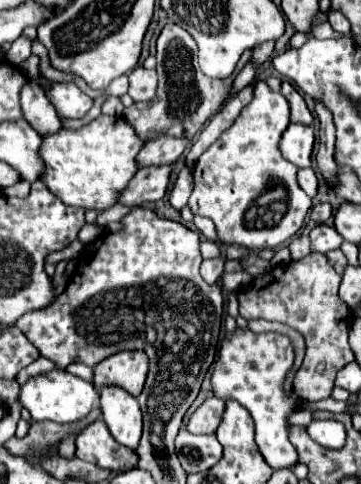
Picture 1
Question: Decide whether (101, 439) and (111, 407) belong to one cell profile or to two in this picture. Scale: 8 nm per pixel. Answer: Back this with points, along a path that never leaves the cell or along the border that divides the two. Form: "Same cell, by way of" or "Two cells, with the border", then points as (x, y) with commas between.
Two cells, with the border (102, 418), (106, 422), (106, 425), (108, 426), (108, 431), (110, 431), (112, 437), (120, 445), (135, 450)

